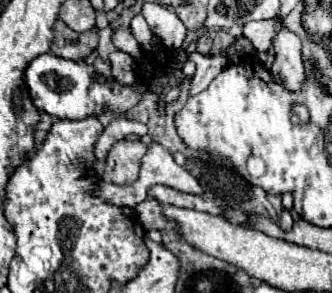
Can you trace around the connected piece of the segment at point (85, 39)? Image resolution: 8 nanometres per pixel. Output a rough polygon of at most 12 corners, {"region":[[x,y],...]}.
{"region":[[62,20],[50,52],[82,62],[96,50],[96,30],[78,34]]}

